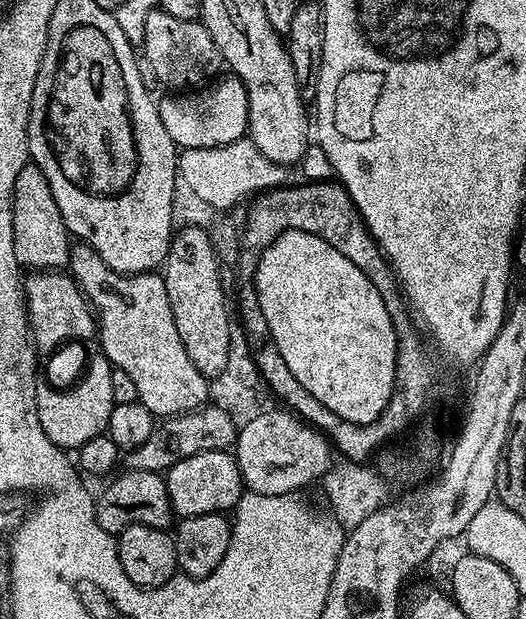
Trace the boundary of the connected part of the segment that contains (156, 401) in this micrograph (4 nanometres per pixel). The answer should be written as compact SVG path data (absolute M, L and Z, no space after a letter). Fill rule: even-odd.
M80 243L74 244L69 251L69 263L67 266L68 276L81 288L81 294L88 300L95 314L95 337L101 340L100 352L109 360L110 365L119 371L127 371L127 375L131 375L132 381L135 382L135 391L137 392L137 400L143 407L147 407L147 411L153 413L154 418L168 419L177 417L180 413L189 413L192 409L200 409L210 400L210 382L199 371L199 367L195 367L195 363L191 363L191 355L187 355L187 347L183 347L183 339L179 339L179 331L175 328L175 315L171 315L171 299L167 299L167 287L165 286L165 278L160 272L142 273L140 275L130 275L127 273L117 273L111 267L107 267L107 263L103 263L103 259L99 259L99 251L95 251L89 245Z

